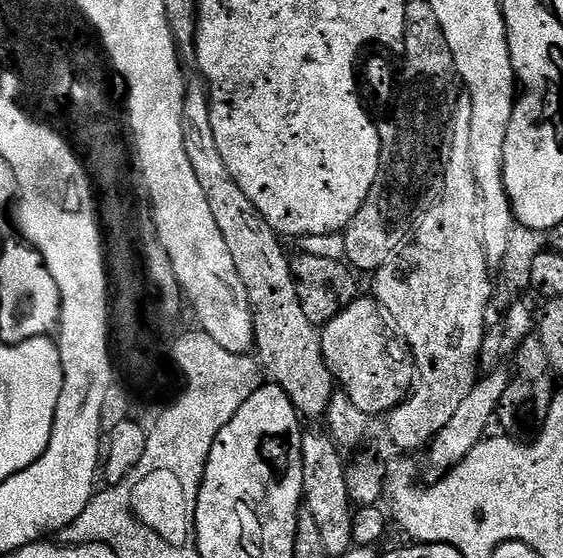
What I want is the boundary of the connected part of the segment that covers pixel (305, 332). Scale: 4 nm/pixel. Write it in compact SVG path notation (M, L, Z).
M197 75L187 83L183 134L185 155L189 155L193 172L205 190L205 199L209 199L209 208L213 210L213 219L229 246L229 255L233 255L233 263L237 263L237 275L241 275L241 283L245 283L245 291L249 291L255 316L254 352L264 374L285 390L296 411L304 418L326 418L337 386L335 376L323 358L320 330L305 319L295 277L291 274L292 258L283 250L280 234L271 229L257 207L245 199L245 191L237 187L233 175L229 175L229 167L225 167L225 159L221 159L221 150L217 148L217 139L213 135L209 91Z

